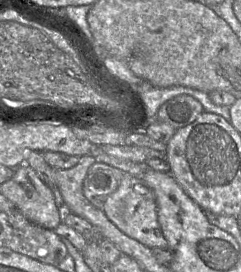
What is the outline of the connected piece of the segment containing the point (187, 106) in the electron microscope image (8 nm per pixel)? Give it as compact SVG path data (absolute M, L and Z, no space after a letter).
M183 94L166 101L159 108L155 119L179 129L195 121L203 112L204 108L198 100Z

